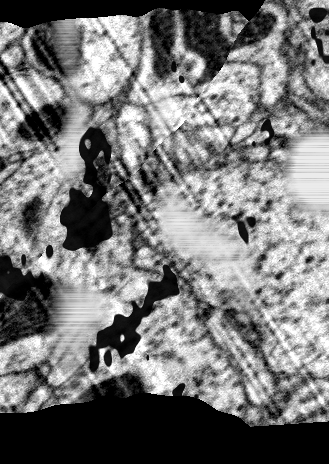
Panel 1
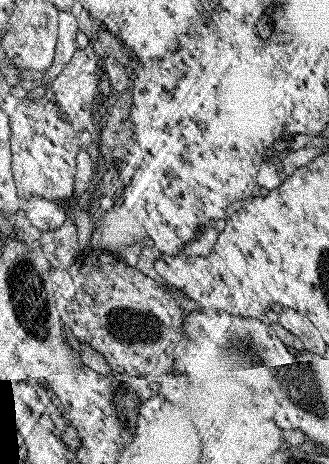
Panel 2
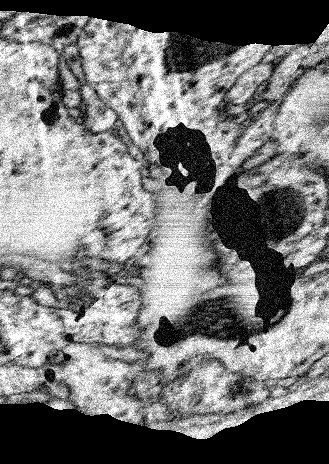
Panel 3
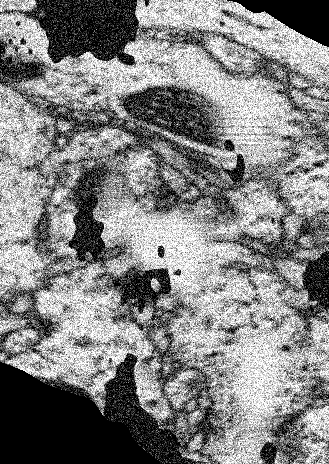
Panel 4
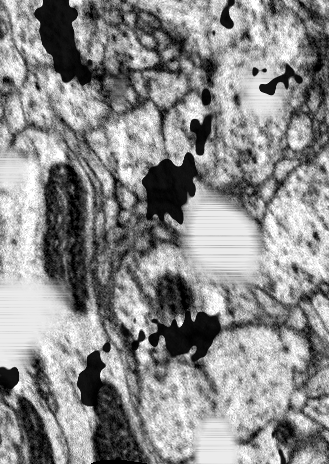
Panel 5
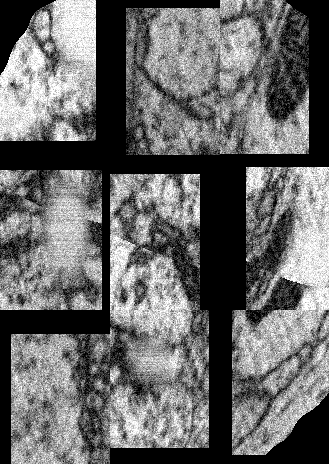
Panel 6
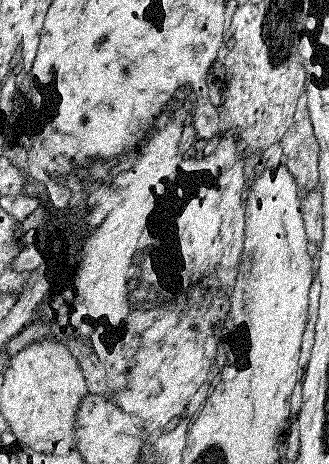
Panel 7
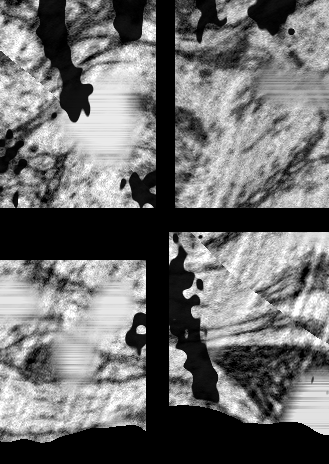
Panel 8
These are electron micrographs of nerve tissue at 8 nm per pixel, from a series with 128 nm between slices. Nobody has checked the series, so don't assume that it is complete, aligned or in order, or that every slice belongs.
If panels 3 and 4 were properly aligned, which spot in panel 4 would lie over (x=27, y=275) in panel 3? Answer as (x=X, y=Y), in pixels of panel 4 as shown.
(x=299, y=250)

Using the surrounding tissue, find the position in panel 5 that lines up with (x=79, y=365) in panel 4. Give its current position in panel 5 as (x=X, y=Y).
(x=324, y=240)

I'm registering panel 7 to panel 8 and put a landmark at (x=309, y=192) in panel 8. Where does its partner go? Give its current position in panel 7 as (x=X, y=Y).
(x=221, y=420)

